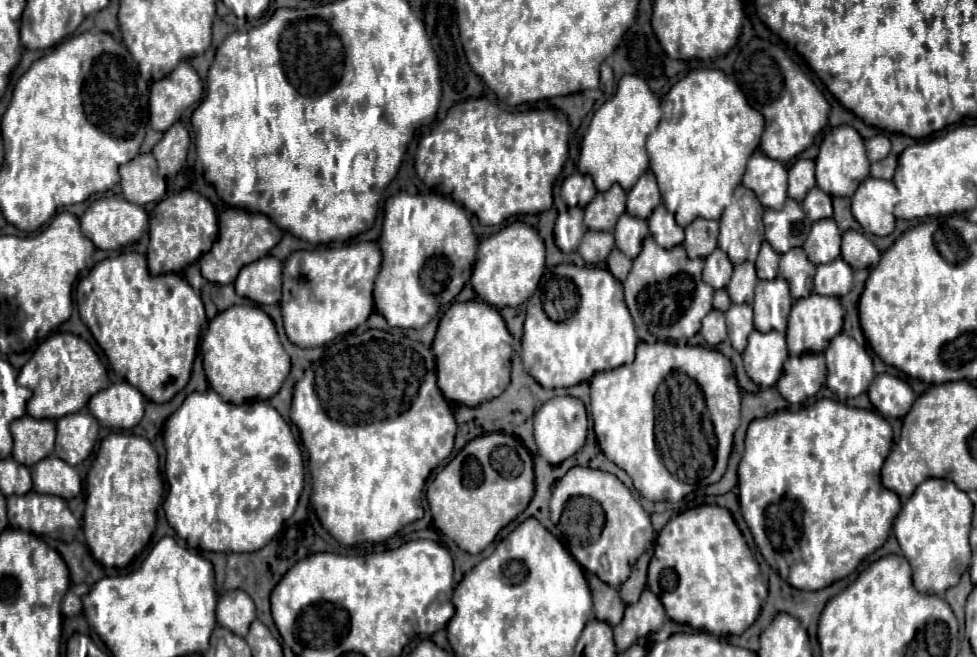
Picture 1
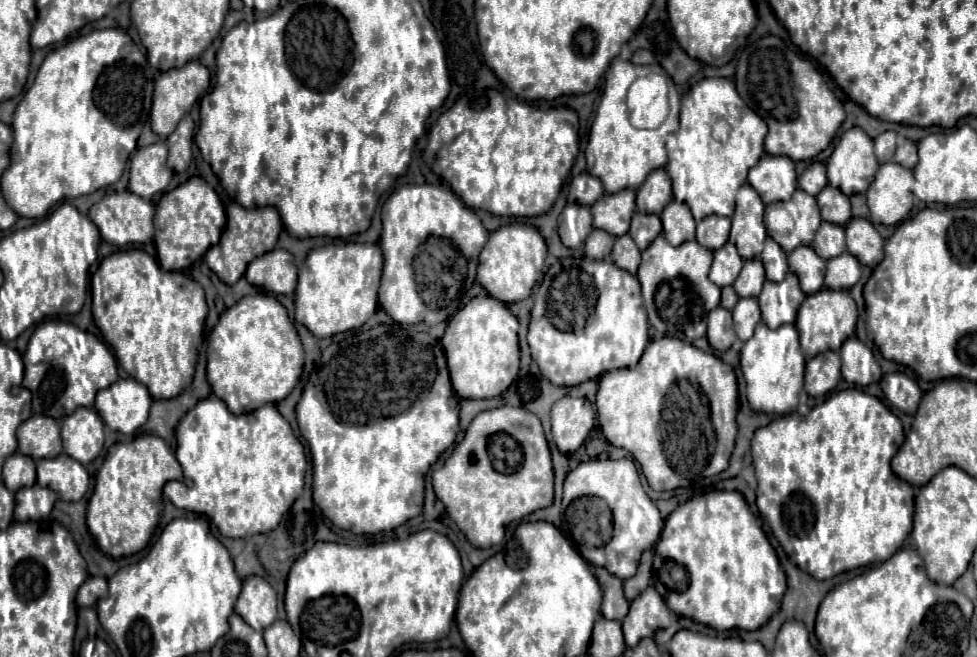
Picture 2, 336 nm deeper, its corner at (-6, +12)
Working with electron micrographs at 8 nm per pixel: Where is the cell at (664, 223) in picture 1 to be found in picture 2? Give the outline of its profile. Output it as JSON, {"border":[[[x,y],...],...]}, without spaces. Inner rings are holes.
{"border":[[[671,201],[661,213],[663,235],[671,245],[681,245],[695,239],[695,219],[685,203]]]}

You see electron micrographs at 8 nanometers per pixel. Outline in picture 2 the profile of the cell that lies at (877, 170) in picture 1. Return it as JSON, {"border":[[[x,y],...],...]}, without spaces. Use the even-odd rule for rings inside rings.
{"border":[[[903,139],[899,145],[897,145],[897,153],[895,153],[895,161],[907,169],[913,169],[919,161],[917,157],[917,145],[909,139]]]}

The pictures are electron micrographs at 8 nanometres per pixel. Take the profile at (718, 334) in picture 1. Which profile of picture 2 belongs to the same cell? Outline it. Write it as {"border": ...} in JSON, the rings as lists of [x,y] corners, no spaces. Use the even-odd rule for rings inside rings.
{"border":[[[717,307],[715,311],[711,311],[709,315],[709,329],[707,329],[707,339],[709,339],[709,345],[715,349],[715,351],[727,351],[737,335],[733,331],[733,319],[731,319],[731,311],[723,309],[723,307]]]}

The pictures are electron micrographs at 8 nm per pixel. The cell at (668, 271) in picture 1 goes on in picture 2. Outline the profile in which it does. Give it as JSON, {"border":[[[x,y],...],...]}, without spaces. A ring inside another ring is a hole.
{"border":[[[663,235],[643,251],[643,261],[639,265],[637,277],[641,281],[645,309],[649,315],[649,325],[665,335],[675,335],[681,339],[697,339],[707,331],[707,315],[719,307],[721,289],[709,281],[707,273],[713,261],[713,251],[701,247],[697,241],[671,247]]]}

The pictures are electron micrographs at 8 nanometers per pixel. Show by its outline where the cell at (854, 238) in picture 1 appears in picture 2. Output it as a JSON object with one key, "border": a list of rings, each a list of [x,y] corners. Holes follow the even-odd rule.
{"border":[[[849,219],[845,225],[847,235],[847,251],[859,259],[861,265],[877,267],[883,259],[883,237],[875,231],[875,227],[867,219]]]}

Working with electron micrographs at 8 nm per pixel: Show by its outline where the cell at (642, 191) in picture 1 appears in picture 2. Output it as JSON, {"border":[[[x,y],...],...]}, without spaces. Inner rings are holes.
{"border":[[[655,169],[645,183],[637,189],[637,211],[659,215],[663,207],[673,199],[671,179],[665,169]]]}

